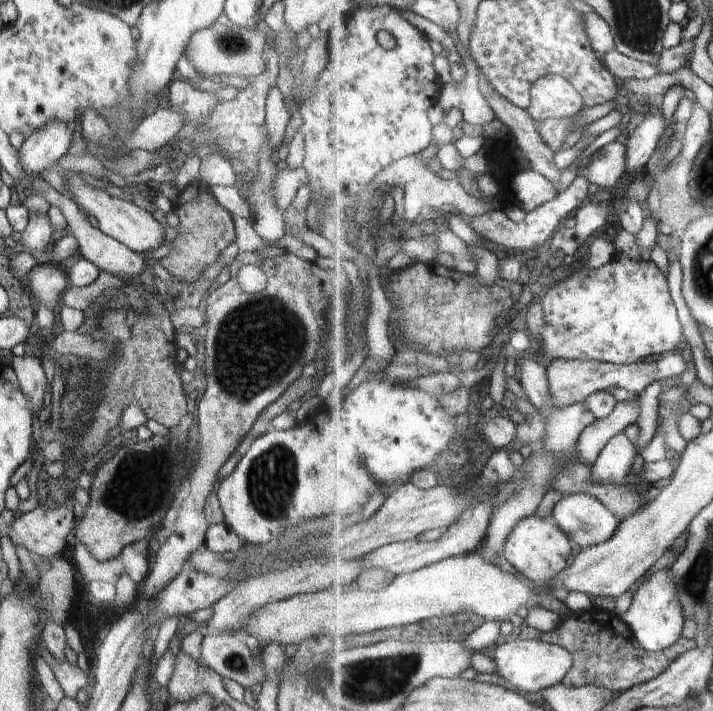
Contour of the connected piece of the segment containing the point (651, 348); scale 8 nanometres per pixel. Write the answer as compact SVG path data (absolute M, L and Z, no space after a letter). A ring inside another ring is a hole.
M618 254L614 262L599 269L583 267L550 289L543 299L548 326L542 334L544 352L541 359L548 366L558 359L598 360L614 364L634 364L660 359L666 353L686 349L684 326L674 304L668 278L653 260L634 261L626 254Z

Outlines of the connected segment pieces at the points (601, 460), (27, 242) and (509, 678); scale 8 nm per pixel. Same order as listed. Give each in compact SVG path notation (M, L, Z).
M619 434L610 441L594 465L594 480L608 486L624 486L634 470L636 460L640 460L639 448L626 434Z
M30 210L28 216L26 230L21 232L22 239L20 242L22 243L19 244L19 249L32 250L32 252L38 250L42 252L51 244L54 232L52 222L50 222L47 214Z
M514 638L513 640L507 641L505 644L501 644L495 647L491 652L491 655L498 664L498 676L502 676L505 683L508 682L512 685L512 689L506 686L508 690L518 692L518 694L530 694L532 692L542 692L543 689L554 688L558 686L568 676L568 672L573 669L575 660L574 655L570 650L566 650L566 647L552 644L542 639L528 639L525 640Z

